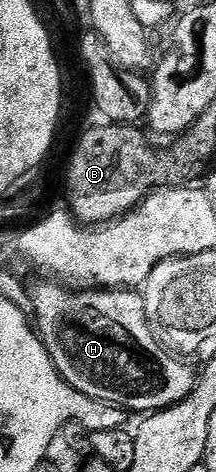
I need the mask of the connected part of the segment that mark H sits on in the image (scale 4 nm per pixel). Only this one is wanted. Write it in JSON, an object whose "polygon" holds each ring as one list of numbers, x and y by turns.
{"polygon":[[57,283,38,284,42,285,30,289,32,303,35,304,32,317,36,322,36,332,42,338,58,374,77,393,83,393,94,401,103,401,131,414,151,415,179,404,194,389,195,371,193,373,186,366,189,364,185,360,171,355,164,348,148,323,142,297,137,292,124,289,79,291]]}

